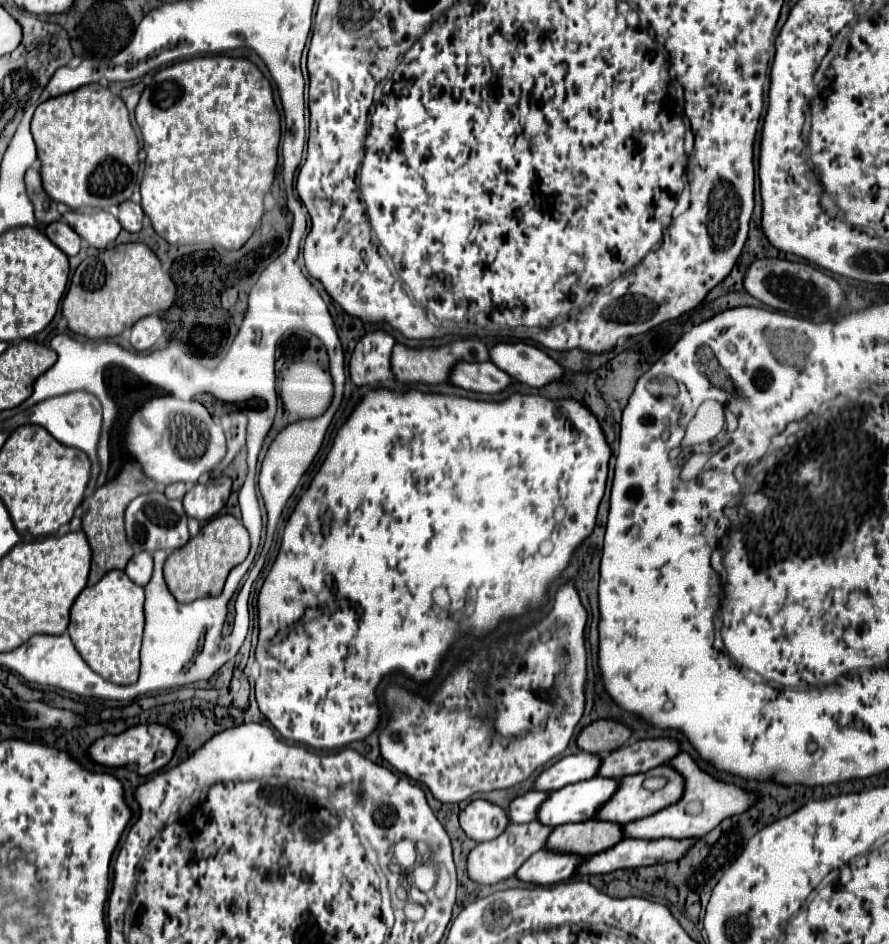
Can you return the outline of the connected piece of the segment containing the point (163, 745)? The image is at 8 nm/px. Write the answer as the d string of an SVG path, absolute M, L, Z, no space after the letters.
M137 725L137 727L123 731L121 735L105 735L97 739L87 749L87 755L93 763L103 765L103 767L127 767L129 765L129 767L135 767L139 775L149 775L153 771L159 771L171 761L177 741L179 737L165 725Z

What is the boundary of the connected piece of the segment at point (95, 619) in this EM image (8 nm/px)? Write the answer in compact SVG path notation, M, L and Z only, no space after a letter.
M109 571L97 585L85 587L79 597L75 599L71 607L71 623L69 623L69 635L73 639L73 645L85 659L85 663L99 673L103 679L117 683L117 685L133 685L139 679L139 649L141 649L141 637L143 637L143 587L135 585L125 571Z

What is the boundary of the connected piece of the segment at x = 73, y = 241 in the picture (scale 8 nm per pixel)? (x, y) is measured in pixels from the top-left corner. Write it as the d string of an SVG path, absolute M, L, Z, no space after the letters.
M61 219L61 221L55 221L55 223L49 223L45 227L45 235L65 253L65 255L77 255L79 253L79 243L81 243L81 237Z

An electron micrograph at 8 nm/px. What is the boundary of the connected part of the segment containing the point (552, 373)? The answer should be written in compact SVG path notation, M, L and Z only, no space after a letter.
M497 343L493 345L491 349L491 355L493 355L493 363L503 369L505 373L509 373L513 379L517 379L519 383L525 383L529 387L535 387L535 389L541 389L545 385L549 385L551 381L559 381L563 379L565 371L561 365L557 365L549 355L545 355L541 349L533 347L533 345L527 345L527 343Z

